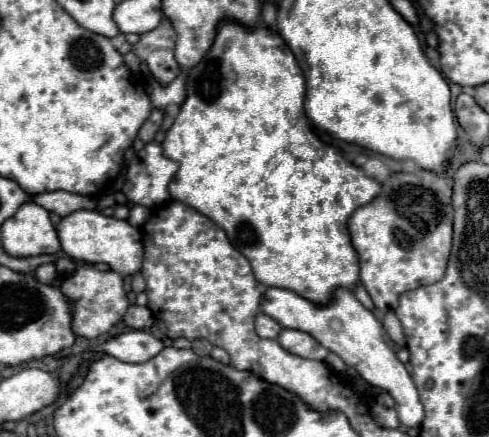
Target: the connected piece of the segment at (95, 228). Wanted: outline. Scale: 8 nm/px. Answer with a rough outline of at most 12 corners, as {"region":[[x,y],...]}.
{"region":[[80,209],[56,225],[74,261],[120,275],[142,267],[142,235],[128,221]]}

